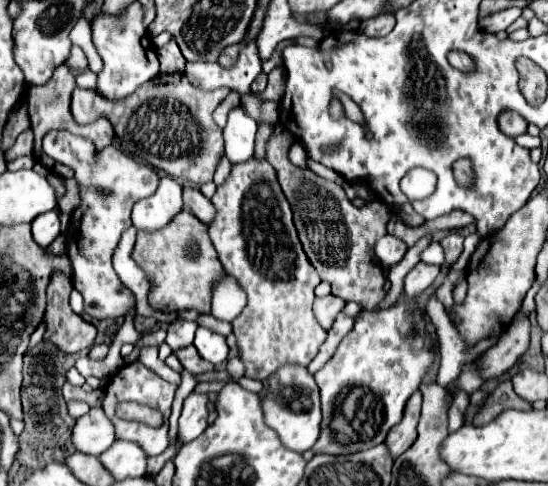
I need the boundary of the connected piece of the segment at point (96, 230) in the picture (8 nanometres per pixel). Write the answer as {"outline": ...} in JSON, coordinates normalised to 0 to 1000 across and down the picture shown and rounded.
{"outline":[[[89,270],[78,286],[78,311],[97,323],[100,331],[130,344],[137,352],[137,368],[144,377],[144,393],[148,393],[148,422],[130,438],[130,463],[122,475],[122,525],[130,533],[130,549],[133,549],[133,591],[151,607],[155,615],[155,644],[162,644],[173,656],[224,656],[235,640],[246,636],[246,607],[217,578],[203,533],[206,521],[217,504],[217,492],[224,484],[228,471],[239,467],[239,430],[243,422],[261,409],[261,405],[276,405],[286,393],[286,352],[265,335],[246,331],[239,319],[228,319],[224,311],[217,311],[210,298],[192,302],[181,319],[177,307],[170,298],[170,290],[162,290],[159,282],[141,282],[126,270]]]}

